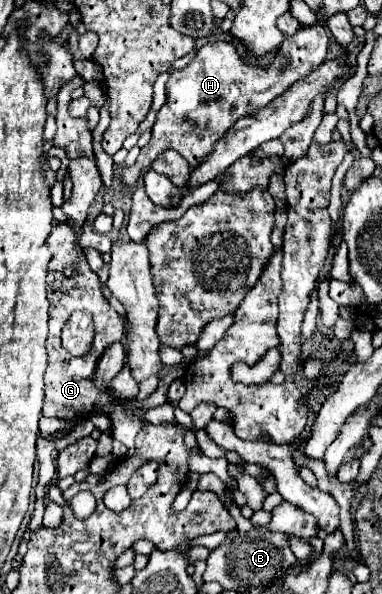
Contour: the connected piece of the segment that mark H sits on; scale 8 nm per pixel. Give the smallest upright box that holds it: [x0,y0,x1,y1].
[120,25,330,195]

